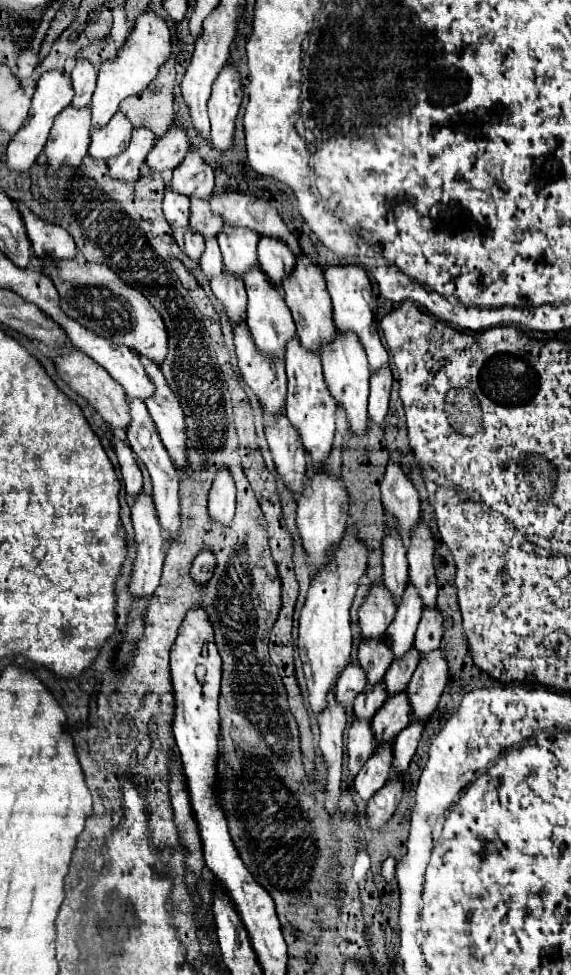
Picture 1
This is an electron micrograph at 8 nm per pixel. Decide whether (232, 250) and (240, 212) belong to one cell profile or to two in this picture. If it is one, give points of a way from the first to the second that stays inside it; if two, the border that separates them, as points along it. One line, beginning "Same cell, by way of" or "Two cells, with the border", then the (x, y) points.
Two cells, with the border (224, 225), (230, 226), (231, 228), (248, 228), (254, 230), (260, 236), (260, 239)

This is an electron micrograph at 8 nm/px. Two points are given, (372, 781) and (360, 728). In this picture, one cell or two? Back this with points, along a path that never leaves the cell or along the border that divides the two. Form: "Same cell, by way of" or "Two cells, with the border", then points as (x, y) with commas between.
Two cells, with the border (353, 779), (355, 779), (360, 769), (363, 768), (367, 760), (374, 754), (376, 747)

